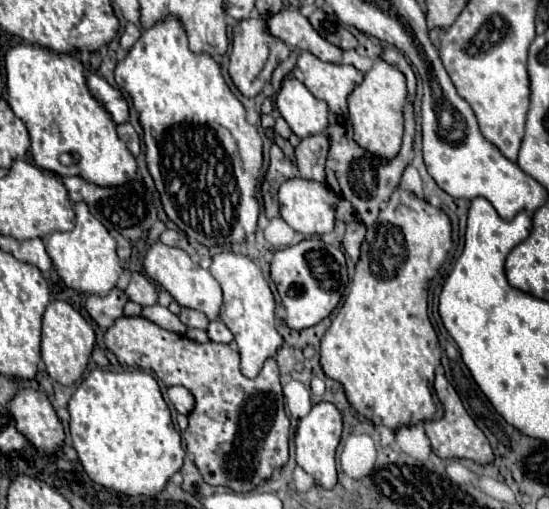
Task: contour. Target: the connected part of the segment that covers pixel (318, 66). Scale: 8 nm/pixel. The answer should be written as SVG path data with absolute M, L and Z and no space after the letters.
M302 51L296 59L298 69L304 73L304 85L310 93L328 103L330 111L338 117L348 115L348 95L362 81L362 73L352 65L324 63L310 51Z

